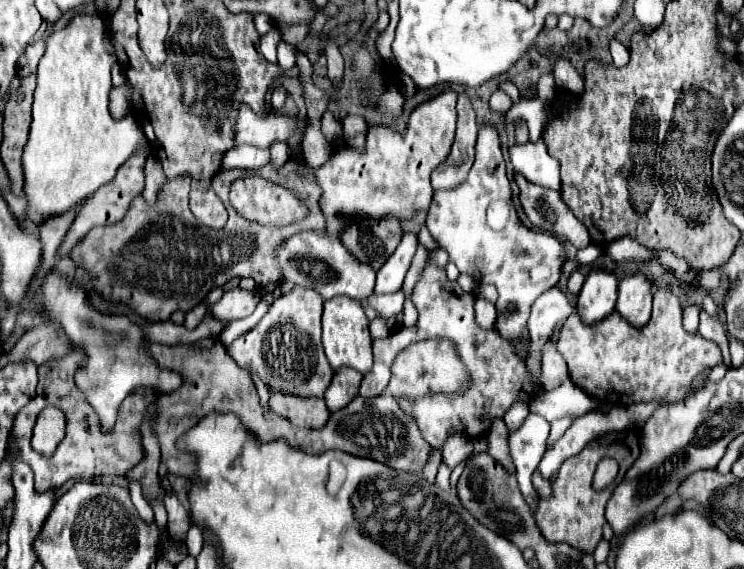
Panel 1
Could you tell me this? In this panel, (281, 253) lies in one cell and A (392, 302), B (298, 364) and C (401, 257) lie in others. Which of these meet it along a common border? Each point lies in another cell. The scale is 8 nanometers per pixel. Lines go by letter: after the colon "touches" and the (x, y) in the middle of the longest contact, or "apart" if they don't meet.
A: touches (367, 295)
B: touches (312, 289)
C: touches (375, 280)

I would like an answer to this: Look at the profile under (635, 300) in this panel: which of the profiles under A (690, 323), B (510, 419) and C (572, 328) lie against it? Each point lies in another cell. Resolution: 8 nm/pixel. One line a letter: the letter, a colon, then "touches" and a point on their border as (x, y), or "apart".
A: apart
B: apart
C: touches (630, 322)

